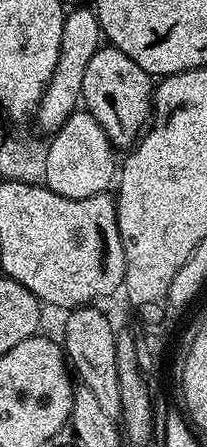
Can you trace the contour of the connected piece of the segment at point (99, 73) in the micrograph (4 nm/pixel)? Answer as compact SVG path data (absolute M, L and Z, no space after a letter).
M109 45L99 46L84 69L81 102L104 129L114 149L133 148L152 115L152 77L140 69L132 57L120 53L120 49Z

